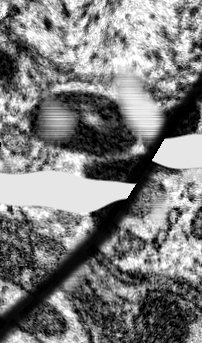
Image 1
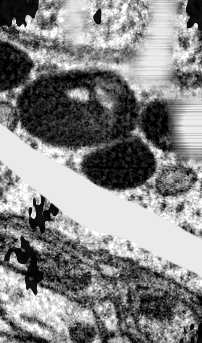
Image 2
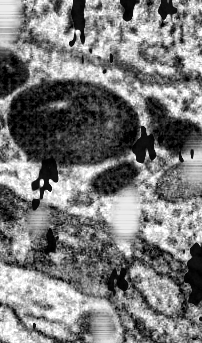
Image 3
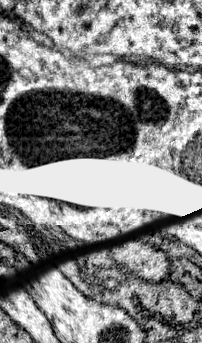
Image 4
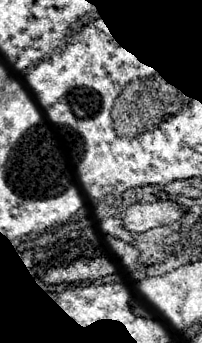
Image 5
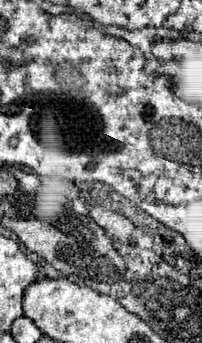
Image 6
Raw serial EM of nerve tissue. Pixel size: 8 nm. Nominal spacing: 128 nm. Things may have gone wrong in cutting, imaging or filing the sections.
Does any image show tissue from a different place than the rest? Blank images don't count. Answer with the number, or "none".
none

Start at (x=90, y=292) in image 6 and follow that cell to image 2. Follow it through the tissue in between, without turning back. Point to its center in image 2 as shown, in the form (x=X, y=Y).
(x=51, y=316)

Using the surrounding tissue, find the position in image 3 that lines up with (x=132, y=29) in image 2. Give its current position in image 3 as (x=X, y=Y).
(x=122, y=50)

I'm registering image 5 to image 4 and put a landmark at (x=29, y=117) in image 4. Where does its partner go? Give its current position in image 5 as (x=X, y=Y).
(x=23, y=173)

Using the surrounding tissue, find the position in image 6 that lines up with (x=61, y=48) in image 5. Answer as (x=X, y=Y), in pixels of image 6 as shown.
(x=165, y=55)

